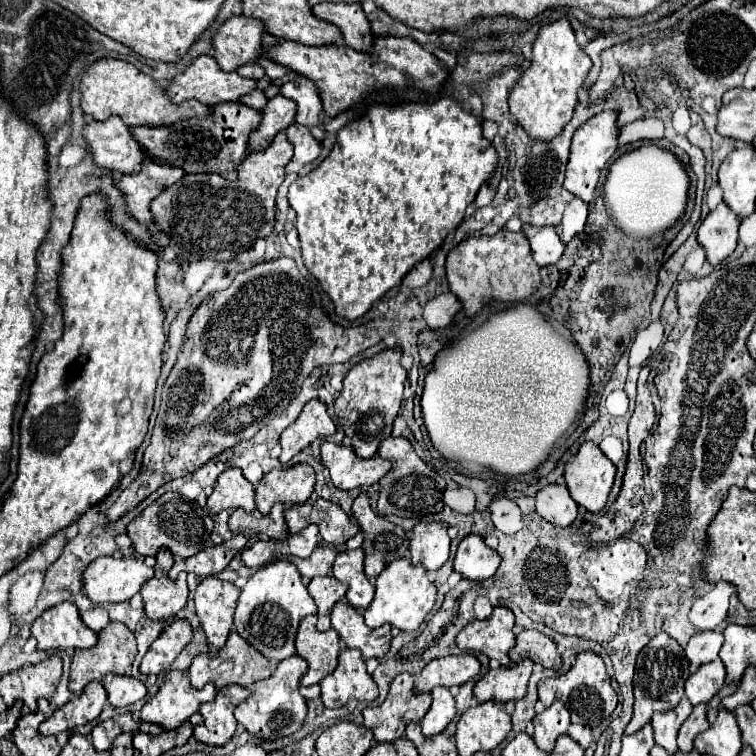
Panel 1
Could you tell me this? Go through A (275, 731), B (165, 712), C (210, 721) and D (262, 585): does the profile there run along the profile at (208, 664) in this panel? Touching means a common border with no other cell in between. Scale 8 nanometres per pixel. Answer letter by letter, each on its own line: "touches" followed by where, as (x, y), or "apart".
A: touches (264, 678)
B: touches (203, 685)
C: touches (235, 684)
D: touches (253, 646)

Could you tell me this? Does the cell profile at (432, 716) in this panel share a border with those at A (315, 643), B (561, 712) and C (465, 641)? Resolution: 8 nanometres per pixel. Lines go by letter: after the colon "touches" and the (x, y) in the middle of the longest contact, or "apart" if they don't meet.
A: apart
B: apart
C: apart

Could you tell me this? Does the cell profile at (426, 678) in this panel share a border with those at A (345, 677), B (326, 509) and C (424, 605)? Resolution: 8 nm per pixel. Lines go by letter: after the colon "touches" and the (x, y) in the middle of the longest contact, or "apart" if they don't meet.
A: apart
B: apart
C: apart

